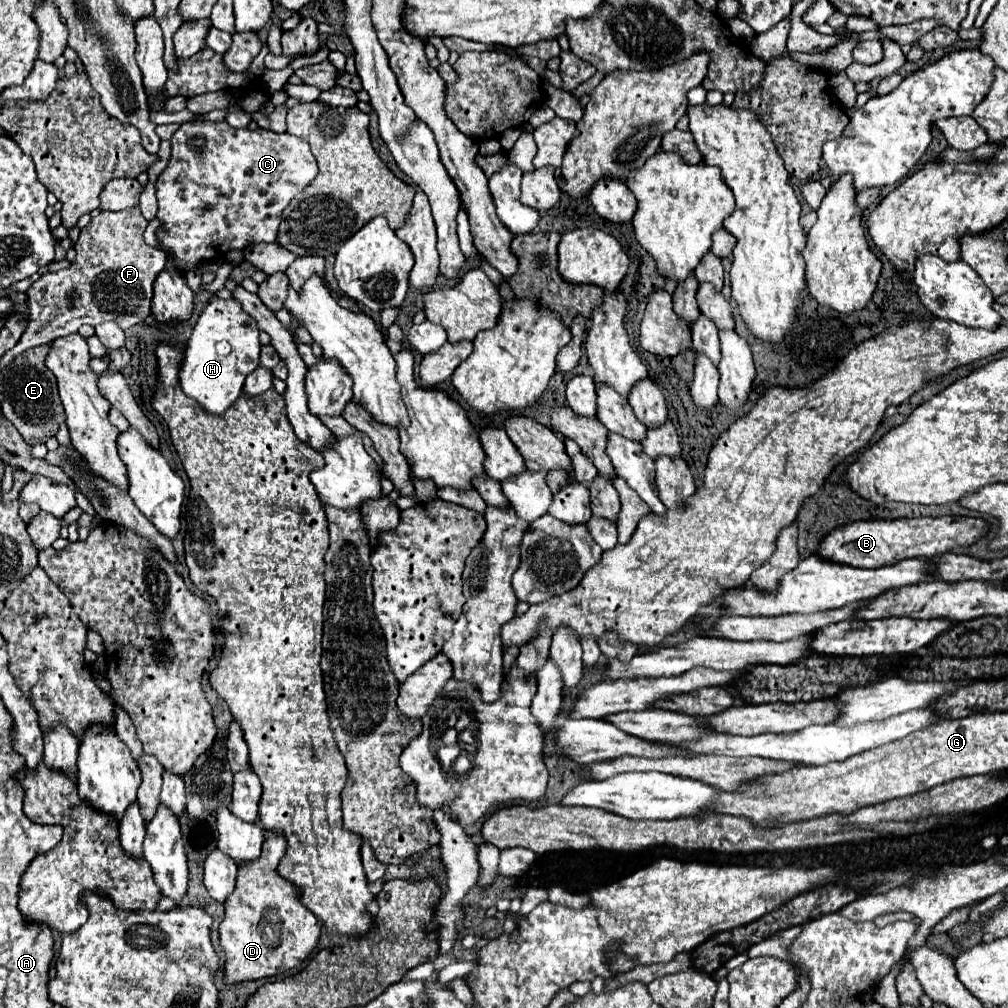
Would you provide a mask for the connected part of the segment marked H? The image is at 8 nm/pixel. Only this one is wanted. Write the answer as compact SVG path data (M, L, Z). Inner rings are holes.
M235 298L211 300L201 312L187 342L185 360L179 372L183 392L195 398L207 412L223 414L239 398L247 374L259 366L259 350L257 322L241 308L241 304ZM227 344L231 346L229 354Z

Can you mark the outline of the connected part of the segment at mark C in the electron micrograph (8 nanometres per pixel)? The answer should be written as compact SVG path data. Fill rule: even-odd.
M185 122L181 124L181 128L173 134L171 138L171 160L169 160L169 166L161 172L161 176L157 178L157 200L159 200L159 212L157 212L157 218L161 222L161 228L157 230L157 242L159 242L159 248L173 260L173 264L181 270L181 272L189 272L189 270L195 270L201 260L211 260L211 258L223 258L227 252L233 252L233 250L243 250L247 246L253 246L253 244L261 244L261 242L275 242L277 238L277 228L279 228L279 222L281 222L281 212L285 210L285 206L317 176L317 162L311 154L311 148L305 140L297 138L297 136L291 136L291 134L277 134L277 132L271 132L271 130L263 130L263 128L257 128L257 130L249 130L249 128L231 128L227 122Z

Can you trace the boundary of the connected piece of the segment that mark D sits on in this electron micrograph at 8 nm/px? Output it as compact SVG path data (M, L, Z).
M265 830L261 856L249 864L239 864L237 886L225 900L225 918L219 924L221 948L225 952L225 982L261 980L279 976L301 964L317 946L319 920L301 904L301 892L277 874L277 864L287 850L283 832Z

